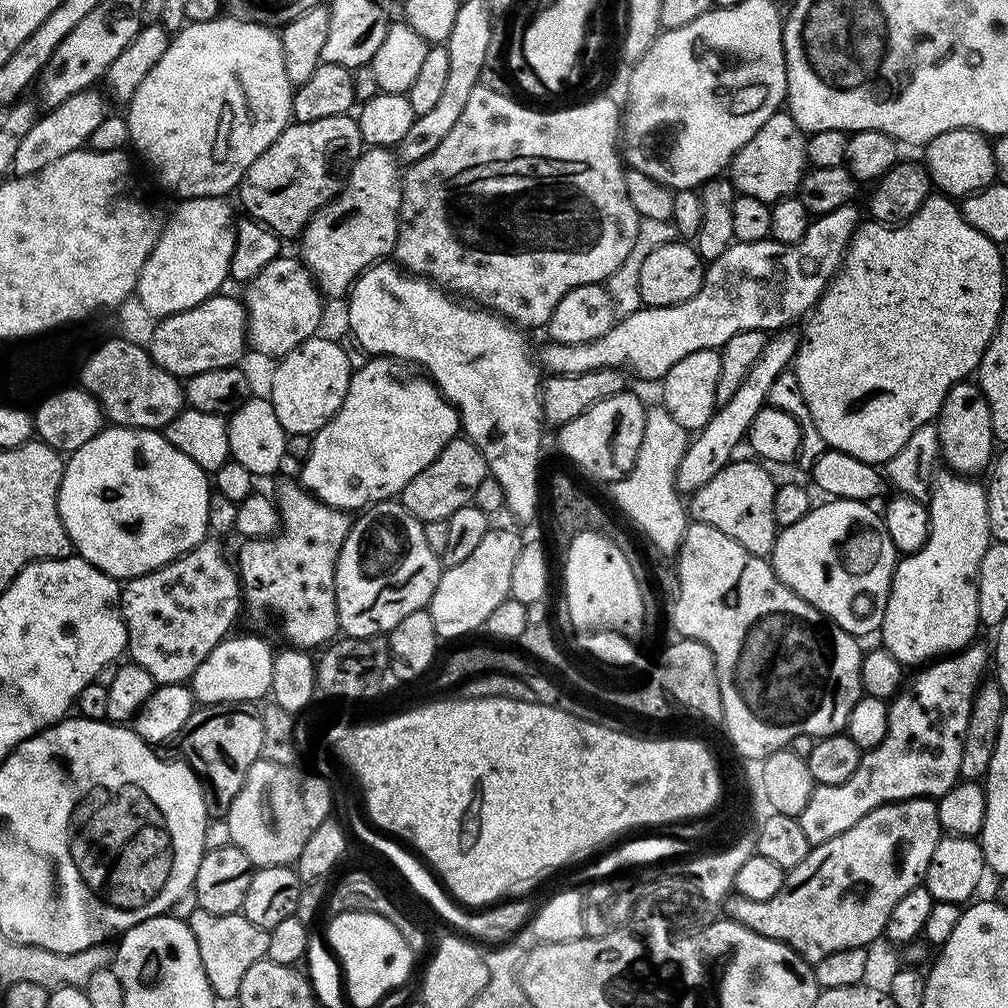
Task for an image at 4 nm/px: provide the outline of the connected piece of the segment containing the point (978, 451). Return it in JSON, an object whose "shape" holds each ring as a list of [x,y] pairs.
{"shape":[[[961,382],[946,394],[940,407],[940,415],[935,421],[937,437],[940,439],[939,455],[942,457],[953,473],[975,477],[975,472],[980,472],[989,467],[994,460],[992,447],[997,447],[998,441],[992,429],[992,415],[990,406],[986,402],[983,390],[979,383]]]}

